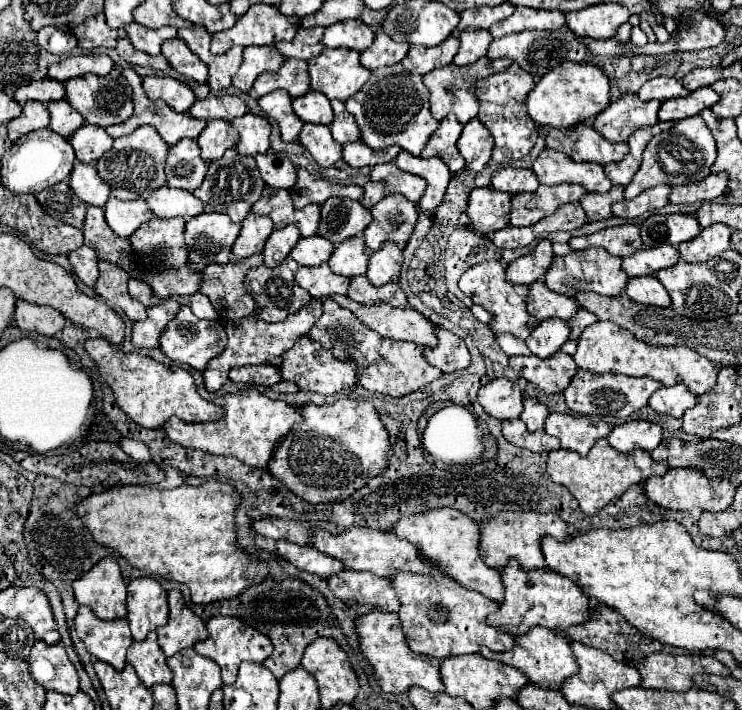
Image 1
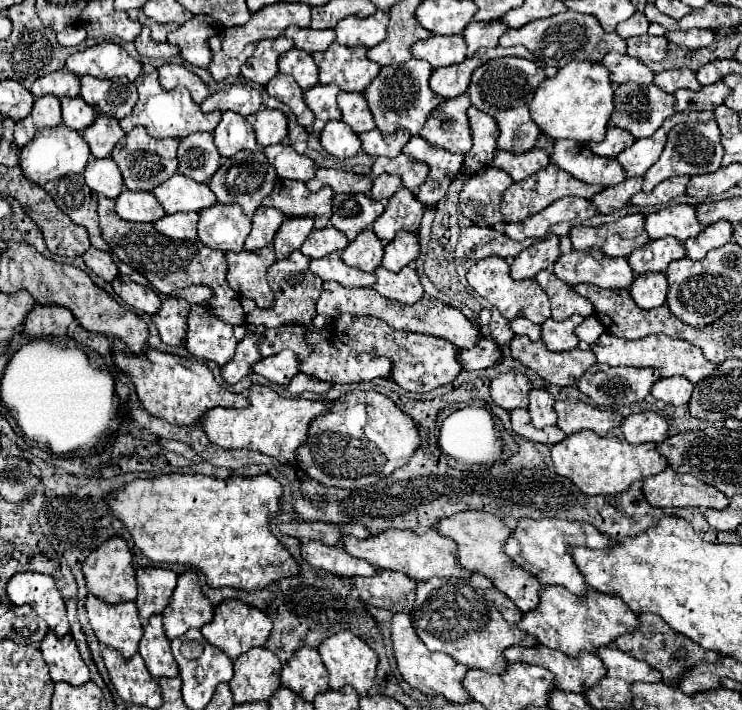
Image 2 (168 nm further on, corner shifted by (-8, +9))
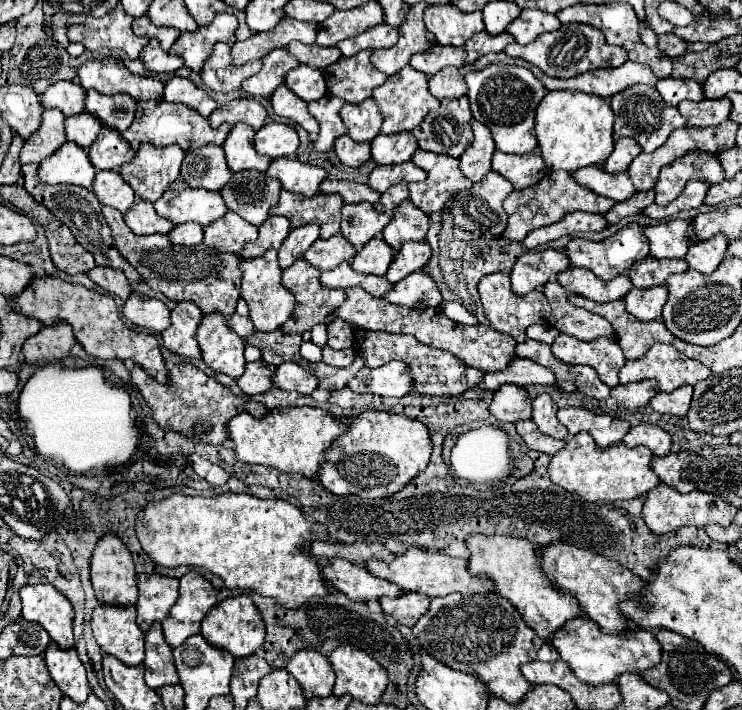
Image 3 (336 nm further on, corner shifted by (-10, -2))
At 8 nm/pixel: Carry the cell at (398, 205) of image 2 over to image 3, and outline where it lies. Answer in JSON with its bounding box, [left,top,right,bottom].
[383,200,429,252]

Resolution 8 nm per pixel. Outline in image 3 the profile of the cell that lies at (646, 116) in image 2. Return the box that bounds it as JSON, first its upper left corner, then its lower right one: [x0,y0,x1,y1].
[611,84,685,152]

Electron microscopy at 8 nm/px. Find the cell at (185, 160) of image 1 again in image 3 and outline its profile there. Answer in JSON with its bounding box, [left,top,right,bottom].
[181,146,231,190]

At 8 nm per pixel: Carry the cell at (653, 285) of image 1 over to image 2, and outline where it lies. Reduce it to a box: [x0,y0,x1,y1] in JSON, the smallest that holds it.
[629,273,667,309]

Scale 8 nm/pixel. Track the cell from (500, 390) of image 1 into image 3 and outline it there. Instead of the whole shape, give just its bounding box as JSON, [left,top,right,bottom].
[489,384,531,422]

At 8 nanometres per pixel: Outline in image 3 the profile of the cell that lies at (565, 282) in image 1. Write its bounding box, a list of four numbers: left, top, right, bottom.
[557,266,633,302]

